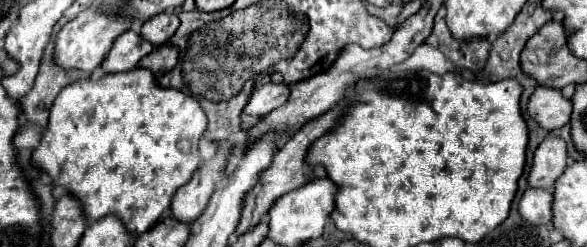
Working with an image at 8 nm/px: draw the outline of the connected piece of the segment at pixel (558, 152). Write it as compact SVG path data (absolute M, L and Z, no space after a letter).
M550 135L538 145L538 149L534 153L534 163L530 169L528 183L532 187L552 189L556 179L564 173L566 165L568 165L566 141Z

